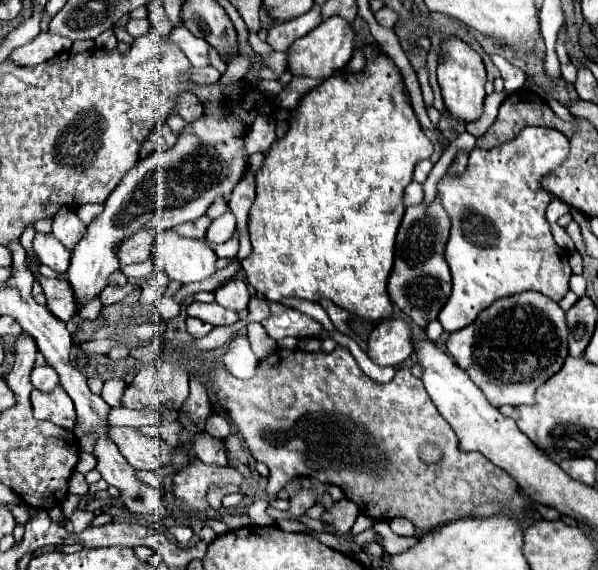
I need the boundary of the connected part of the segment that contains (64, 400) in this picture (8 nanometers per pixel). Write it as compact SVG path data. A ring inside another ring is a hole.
M62 387L54 389L52 393L32 391L30 399L32 399L32 409L34 409L36 419L52 421L54 425L60 425L68 431L74 427L74 421L76 421L74 405Z

